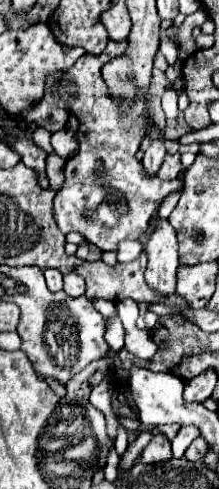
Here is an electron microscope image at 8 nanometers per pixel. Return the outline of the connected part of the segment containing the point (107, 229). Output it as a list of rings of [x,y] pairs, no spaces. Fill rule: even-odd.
[[[110,41],[102,55],[82,55],[54,87],[54,95],[68,101],[72,113],[78,115],[80,121],[76,133],[78,151],[66,159],[64,185],[54,199],[54,219],[62,233],[78,231],[100,251],[108,251],[108,235],[114,243],[122,239],[140,239],[162,199],[180,187],[178,179],[162,181],[158,177],[144,177],[140,161],[134,157],[146,135],[142,121],[144,103],[136,99],[134,105],[120,117],[120,105],[108,97],[100,69],[106,61],[124,53],[124,49],[126,41]],[[70,85],[76,85],[76,95],[72,95]],[[92,201],[96,201],[96,215],[92,211]]]

